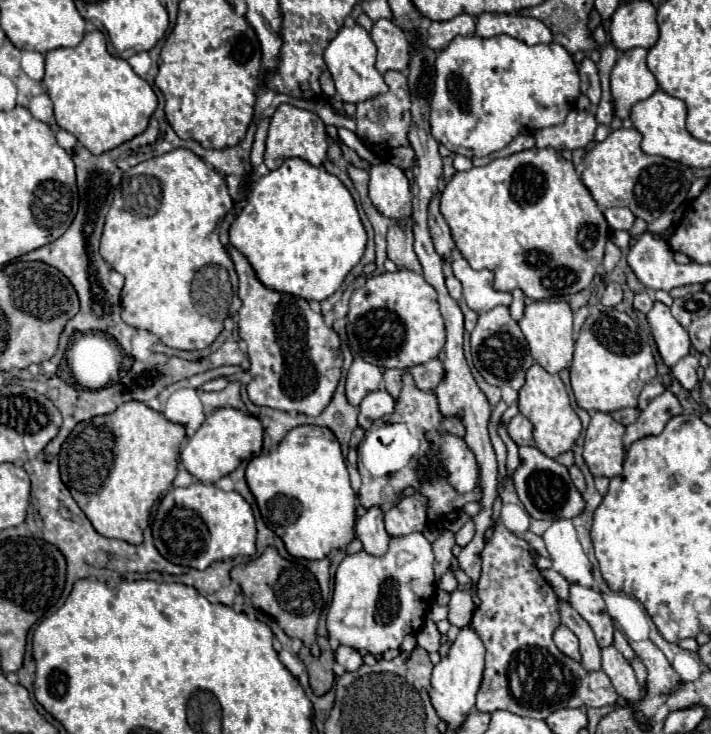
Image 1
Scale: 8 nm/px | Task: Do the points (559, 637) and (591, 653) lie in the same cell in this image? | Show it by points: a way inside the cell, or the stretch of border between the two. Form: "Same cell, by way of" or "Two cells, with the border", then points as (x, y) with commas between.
Two cells, with the border (561, 625), (567, 626), (577, 636), (577, 641), (579, 641), (579, 649), (581, 654), (581, 663)

